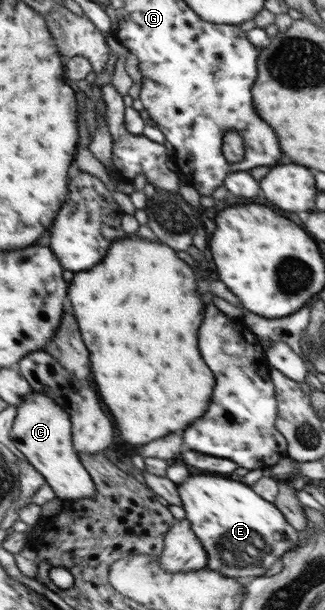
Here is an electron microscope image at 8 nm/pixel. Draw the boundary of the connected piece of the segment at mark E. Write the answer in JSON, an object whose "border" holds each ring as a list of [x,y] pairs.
{"border":[[[195,474],[177,484],[177,494],[181,498],[184,518],[190,520],[194,534],[206,550],[206,568],[229,578],[263,576],[263,572],[297,540],[295,528],[285,522],[273,503],[261,500],[241,482]]]}

